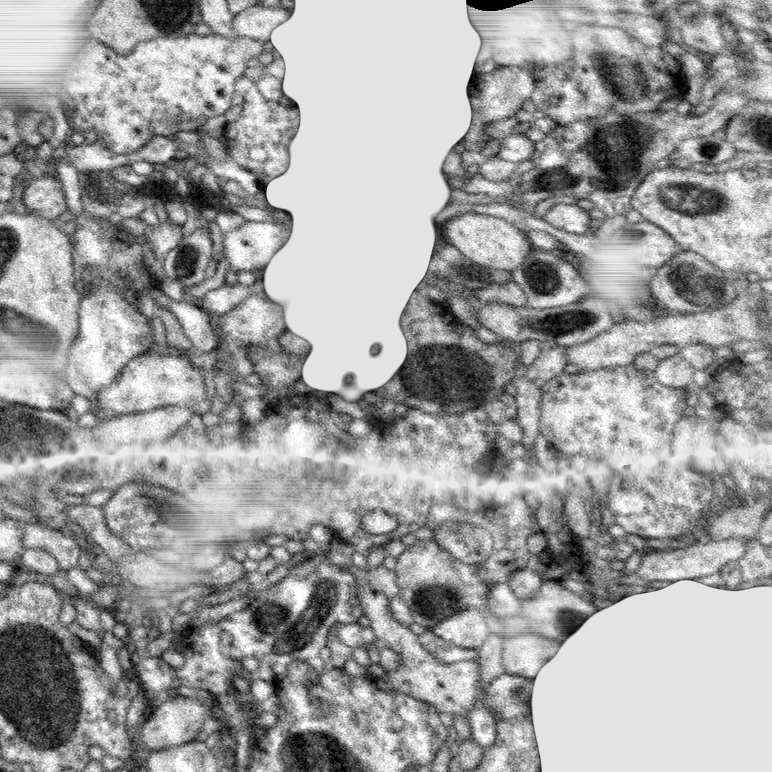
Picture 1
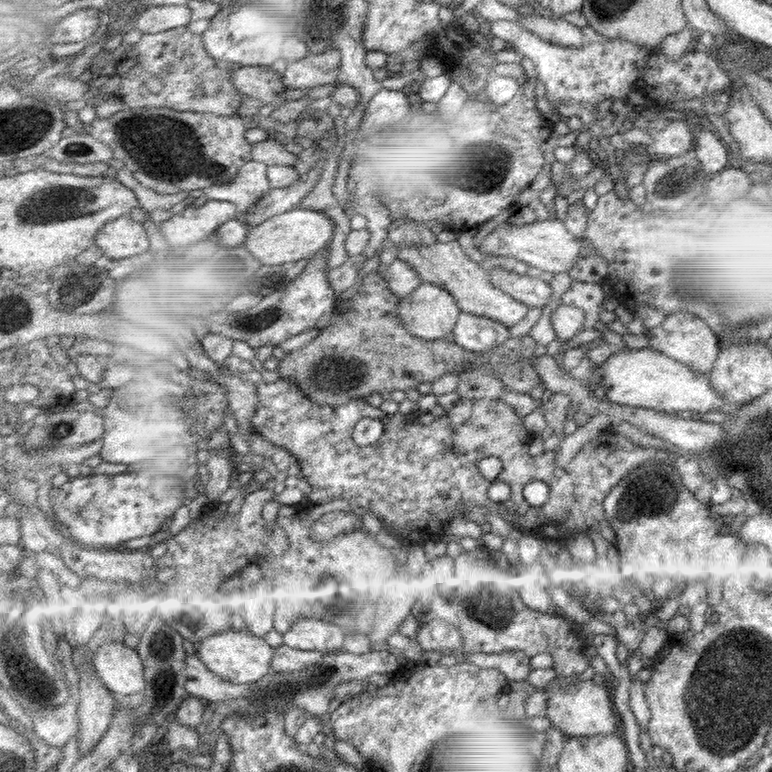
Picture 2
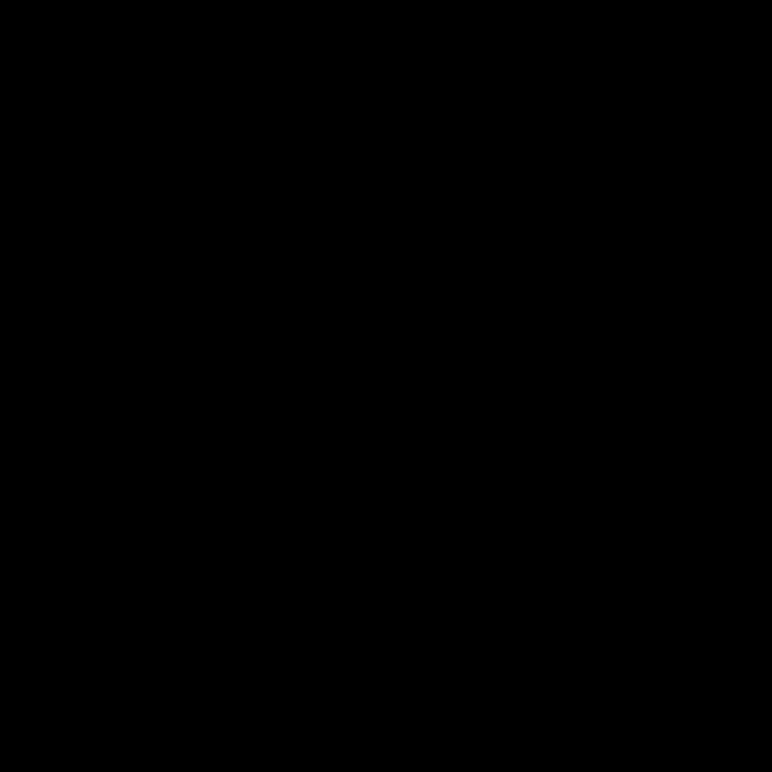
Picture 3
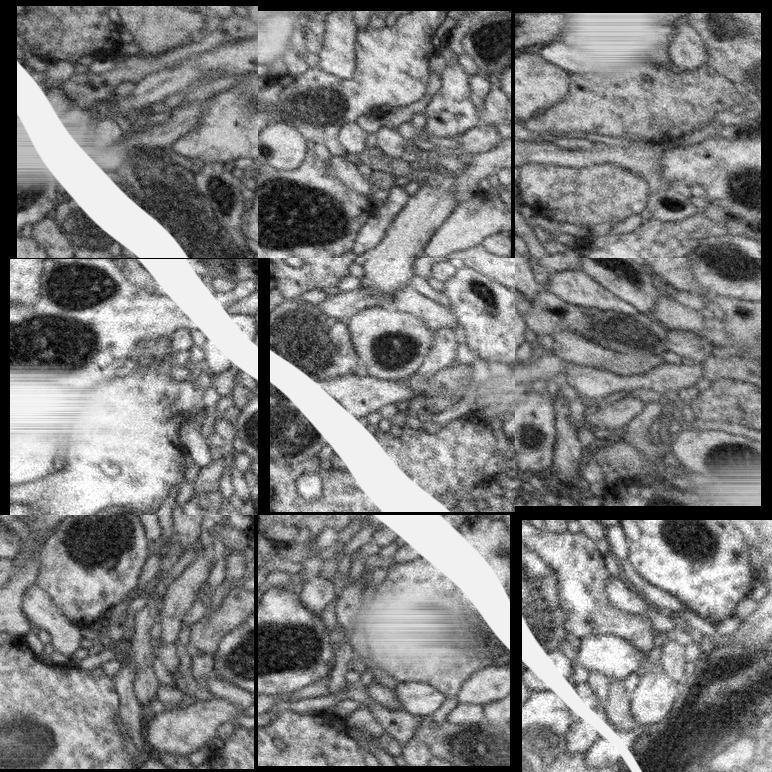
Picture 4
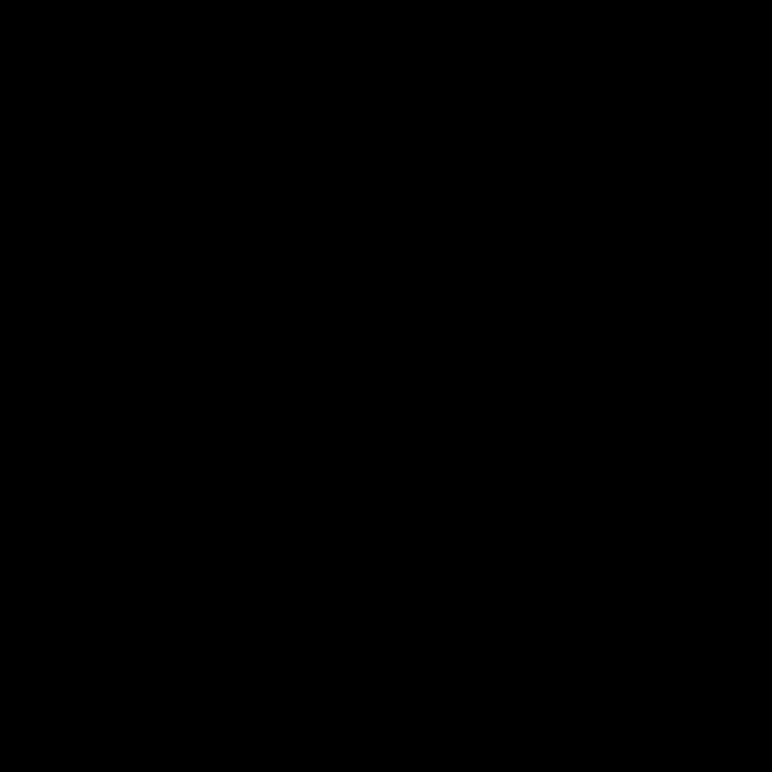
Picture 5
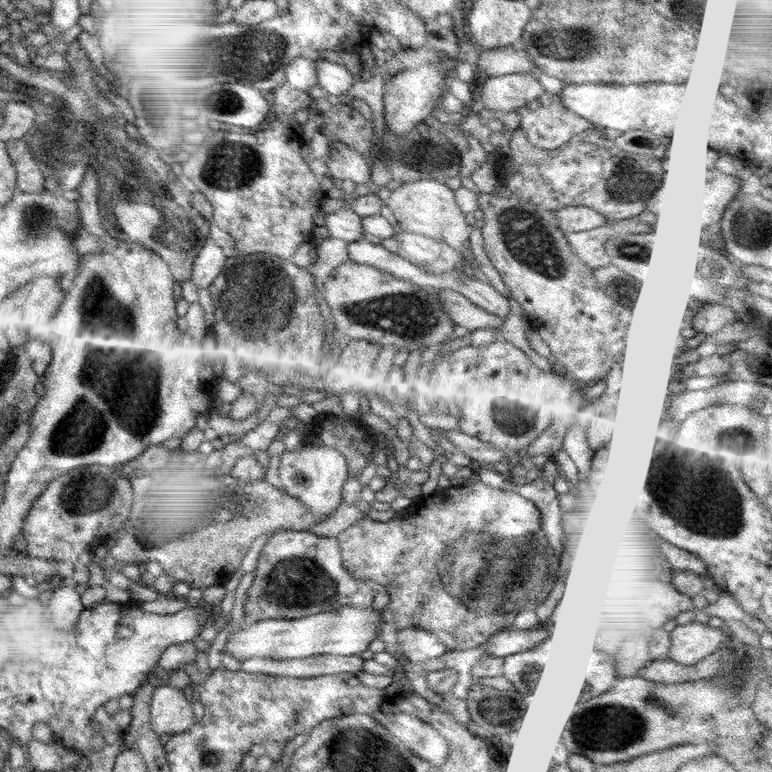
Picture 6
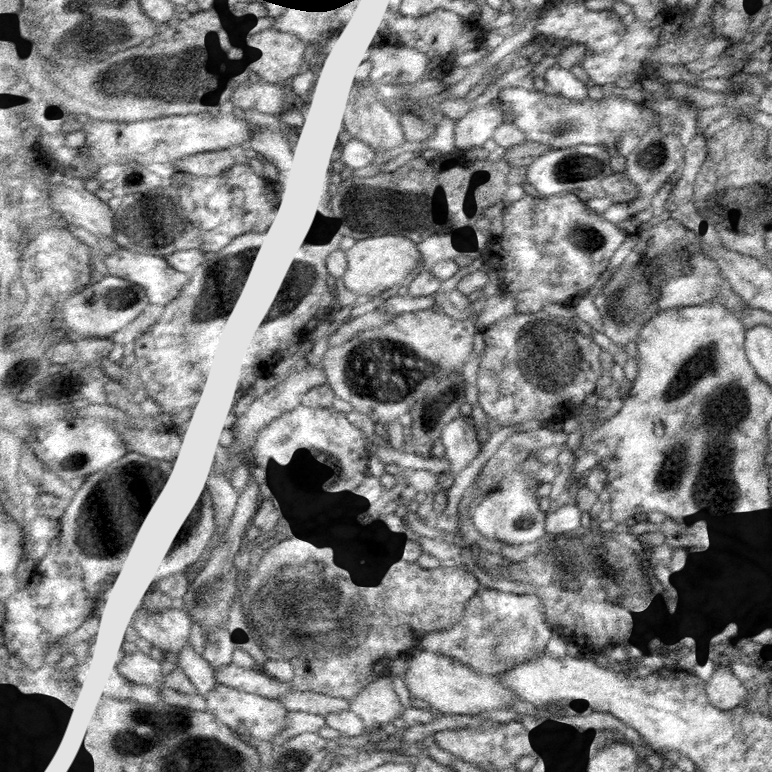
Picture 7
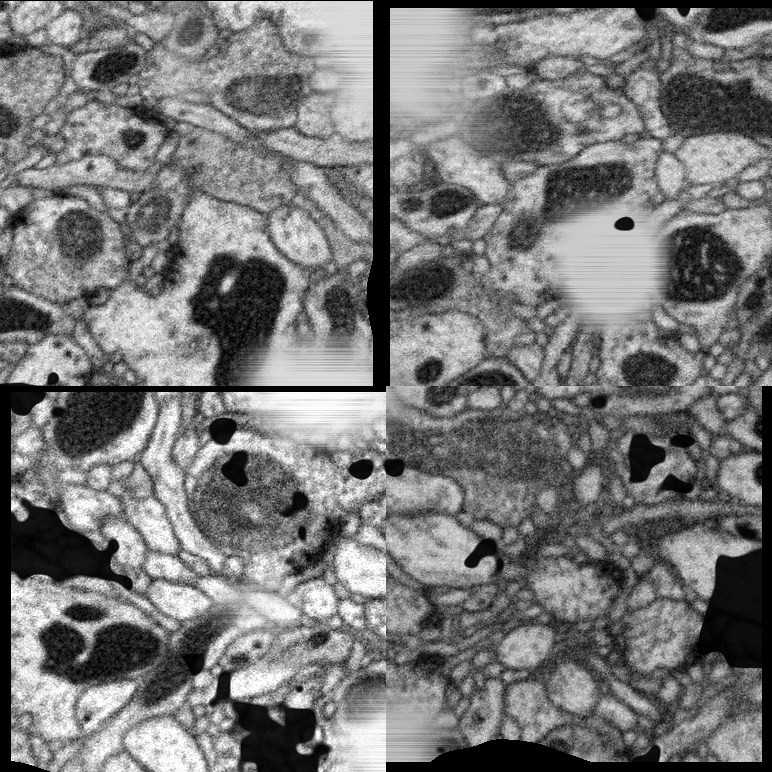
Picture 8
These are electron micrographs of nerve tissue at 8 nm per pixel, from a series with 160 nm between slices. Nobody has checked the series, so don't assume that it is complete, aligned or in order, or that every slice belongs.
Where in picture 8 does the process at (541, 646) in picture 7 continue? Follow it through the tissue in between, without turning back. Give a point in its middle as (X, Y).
(405, 491)

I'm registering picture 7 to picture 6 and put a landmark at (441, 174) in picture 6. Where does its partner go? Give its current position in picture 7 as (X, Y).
(357, 230)

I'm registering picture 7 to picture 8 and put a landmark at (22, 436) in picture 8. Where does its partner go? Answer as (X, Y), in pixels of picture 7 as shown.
(52, 530)

